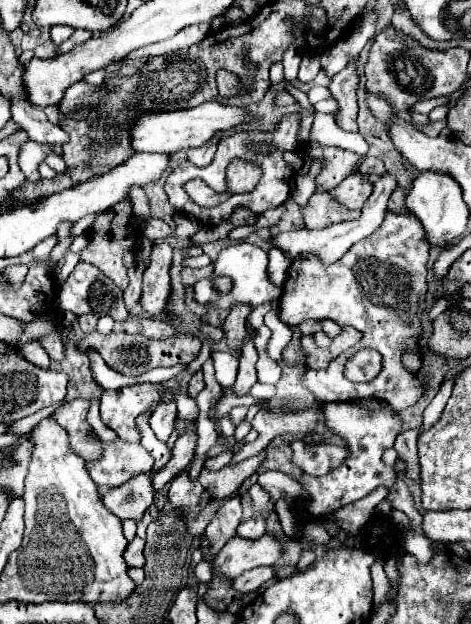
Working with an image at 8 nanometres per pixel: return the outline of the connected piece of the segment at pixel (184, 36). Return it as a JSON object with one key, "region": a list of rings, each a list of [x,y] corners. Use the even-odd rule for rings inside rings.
{"region":[[[193,24],[189,28],[183,28],[181,32],[177,32],[173,38],[165,40],[165,42],[155,42],[151,46],[145,46],[134,50],[127,55],[127,59],[134,60],[136,58],[149,58],[149,56],[161,56],[161,54],[171,54],[183,48],[189,48],[193,44],[197,44],[199,40],[203,40],[209,34],[209,24]]]}

